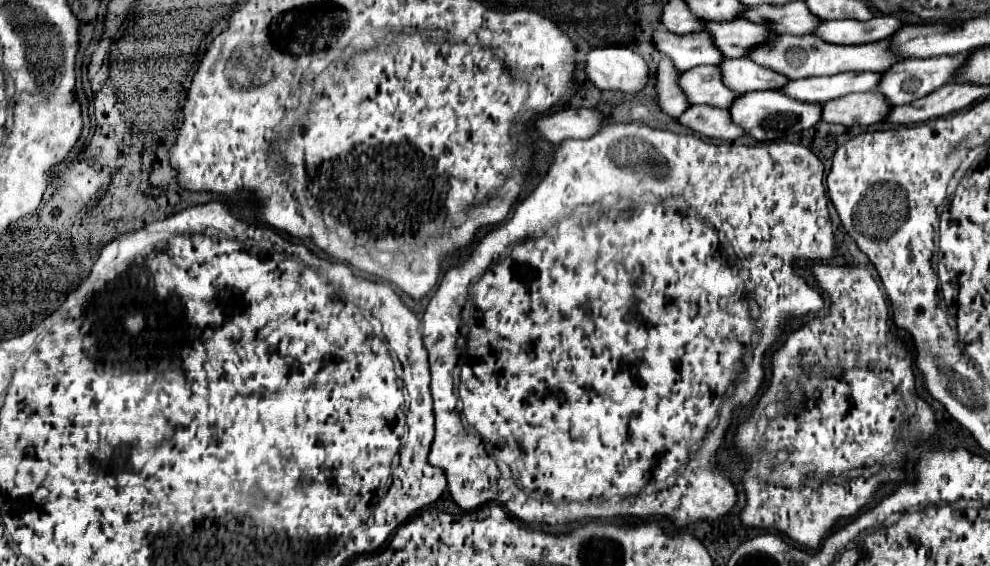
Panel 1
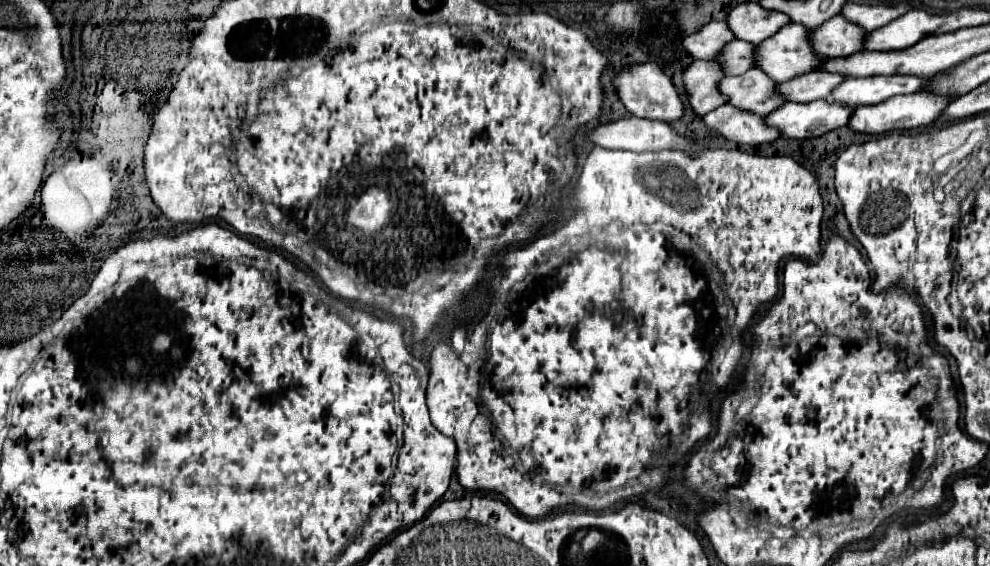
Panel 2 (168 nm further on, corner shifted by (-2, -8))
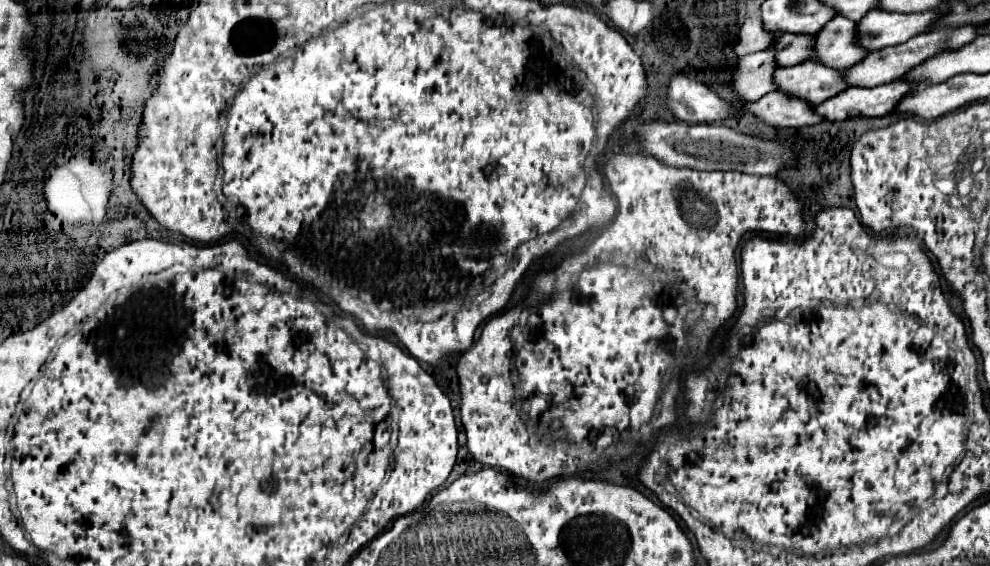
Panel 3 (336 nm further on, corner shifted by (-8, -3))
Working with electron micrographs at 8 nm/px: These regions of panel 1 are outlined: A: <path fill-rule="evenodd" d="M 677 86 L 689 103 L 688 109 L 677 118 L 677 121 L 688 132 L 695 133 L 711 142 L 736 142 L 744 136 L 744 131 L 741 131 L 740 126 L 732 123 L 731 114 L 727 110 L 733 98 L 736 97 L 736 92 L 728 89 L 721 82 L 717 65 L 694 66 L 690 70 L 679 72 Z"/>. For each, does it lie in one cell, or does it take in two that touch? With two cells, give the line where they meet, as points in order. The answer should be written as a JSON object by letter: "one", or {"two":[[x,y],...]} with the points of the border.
{"A":{"two":[[689,105],[693,103],[709,104],[726,109]]}}

